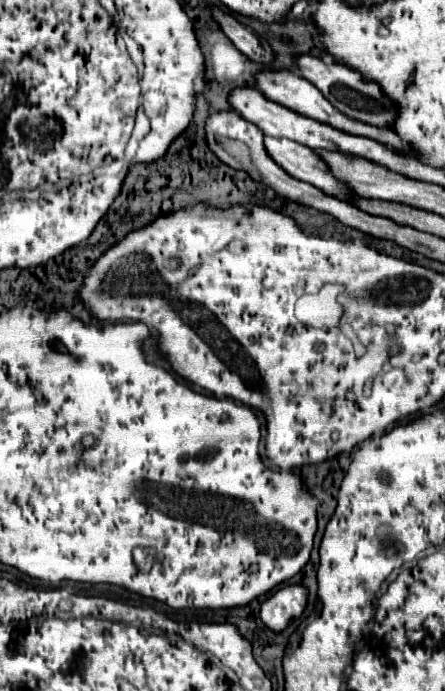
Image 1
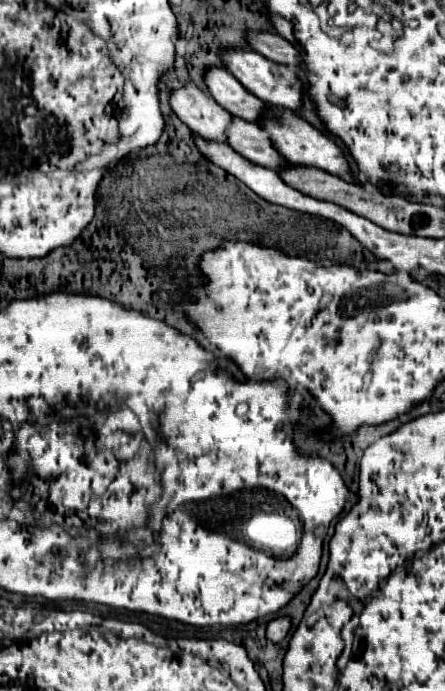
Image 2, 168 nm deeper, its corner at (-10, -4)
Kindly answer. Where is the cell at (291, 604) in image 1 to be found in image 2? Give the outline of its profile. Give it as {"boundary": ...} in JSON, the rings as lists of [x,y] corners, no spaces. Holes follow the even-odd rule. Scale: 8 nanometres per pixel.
{"boundary":[[[280,616],[280,618],[274,618],[268,628],[266,628],[266,638],[272,640],[272,642],[282,642],[284,636],[290,632],[290,626],[292,626],[292,618],[290,616]]]}

